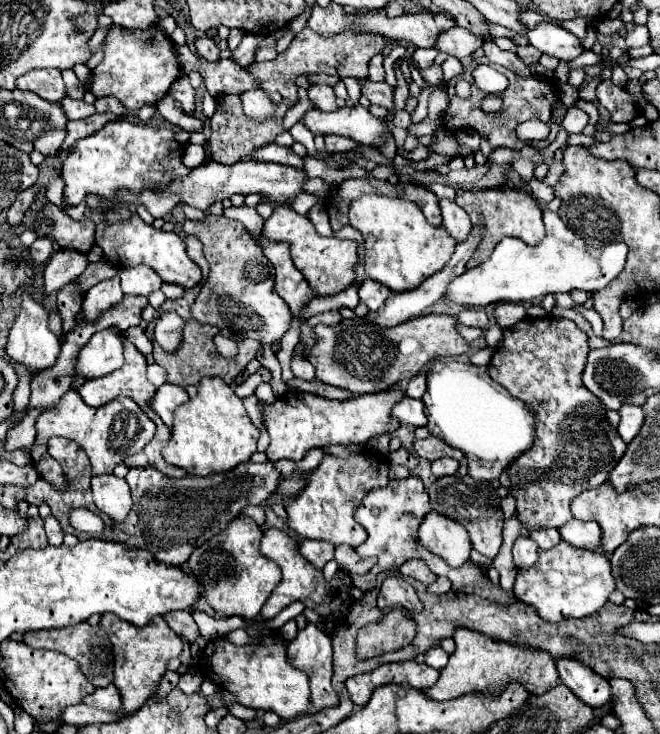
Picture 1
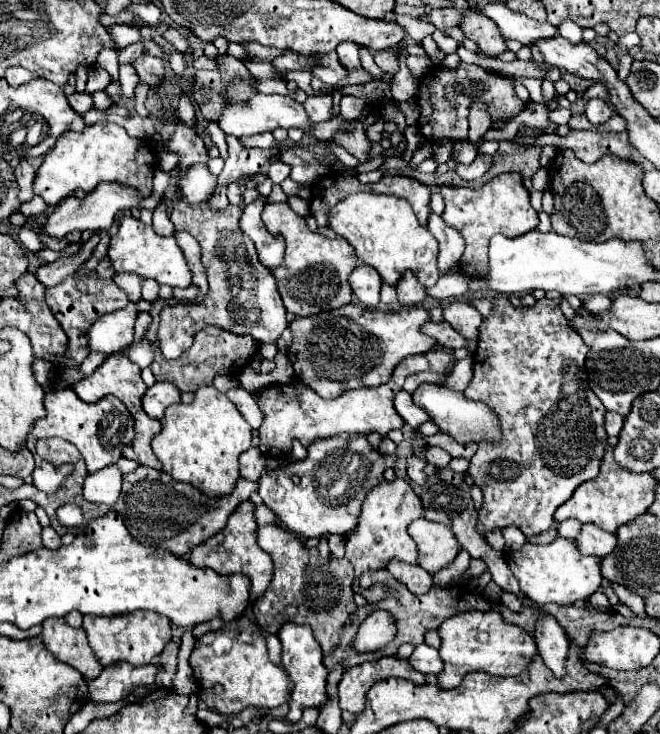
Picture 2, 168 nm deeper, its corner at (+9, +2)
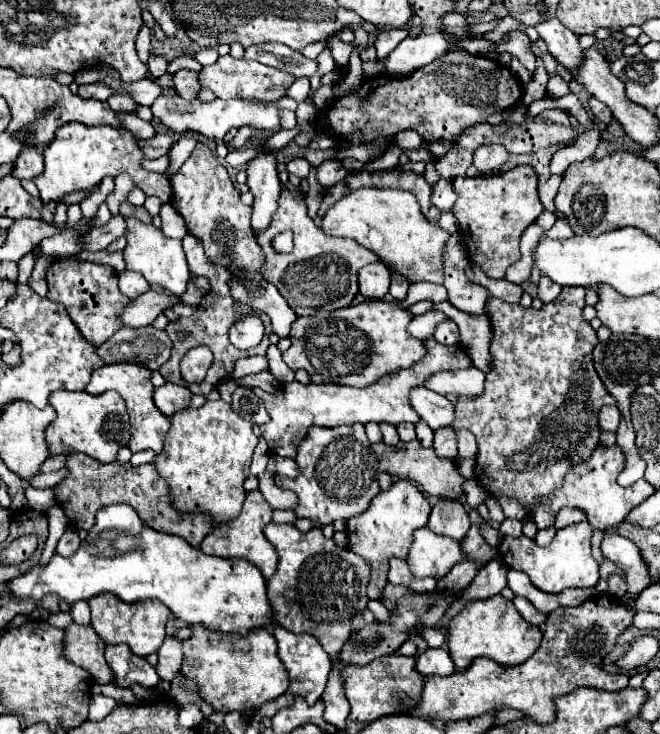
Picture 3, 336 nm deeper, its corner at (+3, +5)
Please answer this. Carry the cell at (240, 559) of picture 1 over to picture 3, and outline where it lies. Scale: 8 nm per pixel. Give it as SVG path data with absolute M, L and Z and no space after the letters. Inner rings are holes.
M258 489L250 491L246 495L242 513L230 523L222 523L220 527L216 525L212 529L212 533L202 541L200 549L208 555L216 555L216 557L224 557L224 559L246 559L262 571L264 579L270 579L274 575L276 567L278 567L278 555L276 555L274 547L268 543L268 539L262 533L268 519L272 519L272 507L268 505L268 501L262 497L262 493Z

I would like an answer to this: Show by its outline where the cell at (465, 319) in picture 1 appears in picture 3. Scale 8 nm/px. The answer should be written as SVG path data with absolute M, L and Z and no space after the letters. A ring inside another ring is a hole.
M450 301L436 303L434 309L442 311L444 315L448 315L448 319L452 319L458 325L462 349L470 355L474 367L488 373L488 367L490 367L490 361L492 361L490 355L488 355L488 343L490 343L490 337L492 337L492 327L488 323L488 317L464 313L460 309L456 309Z

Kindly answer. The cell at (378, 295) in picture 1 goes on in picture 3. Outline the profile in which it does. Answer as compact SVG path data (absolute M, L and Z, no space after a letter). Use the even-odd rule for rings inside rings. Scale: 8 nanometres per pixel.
M380 261L362 267L362 269L358 271L360 293L362 293L366 299L382 299L384 295L388 295L390 277L392 277L392 273L390 273L388 267L386 267L384 263L380 263Z

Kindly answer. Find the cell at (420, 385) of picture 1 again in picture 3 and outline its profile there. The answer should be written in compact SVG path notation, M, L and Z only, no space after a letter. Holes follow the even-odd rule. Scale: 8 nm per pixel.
M468 367L460 371L438 371L424 381L424 387L440 395L452 393L452 395L476 397L482 395L484 391L484 379L486 375L480 369Z

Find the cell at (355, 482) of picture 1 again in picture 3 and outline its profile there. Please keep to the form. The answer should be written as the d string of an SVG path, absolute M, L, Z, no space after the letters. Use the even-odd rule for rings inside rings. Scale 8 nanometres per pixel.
M360 423L352 427L332 429L312 427L312 431L308 431L308 439L300 443L296 463L300 467L300 475L296 479L276 475L276 485L282 489L290 489L298 495L296 517L306 517L310 521L320 523L322 527L330 525L336 519L346 521L364 513L370 501L380 493L380 469L418 483L430 495L440 495L448 499L464 497L462 485L466 479L458 473L454 461L436 457L432 449L424 449L416 439L410 443L398 443L394 447L388 447L382 441L370 443L364 425Z

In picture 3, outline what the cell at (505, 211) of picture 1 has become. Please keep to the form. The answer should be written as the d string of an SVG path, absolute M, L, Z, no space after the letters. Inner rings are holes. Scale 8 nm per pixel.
M520 165L500 175L478 175L478 177L456 177L452 179L458 195L452 215L458 219L460 235L466 243L470 259L490 277L502 279L508 269L508 259L520 259L518 243L528 225L542 213L538 199L538 179L532 167Z

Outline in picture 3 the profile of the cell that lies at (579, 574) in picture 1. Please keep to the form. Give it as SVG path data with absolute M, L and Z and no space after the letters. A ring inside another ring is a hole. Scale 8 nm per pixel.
M588 521L564 527L556 531L556 537L548 547L538 547L534 539L522 535L522 537L504 537L498 555L510 569L524 571L532 585L546 593L562 593L570 587L594 587L600 579L600 567L592 557L590 549L590 531L592 525Z

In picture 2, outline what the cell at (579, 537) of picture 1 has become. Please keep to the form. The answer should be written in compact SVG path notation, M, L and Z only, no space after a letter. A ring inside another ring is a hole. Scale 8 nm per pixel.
M584 524L580 536L576 538L576 544L582 554L592 554L592 556L604 558L606 554L610 554L614 550L614 546L618 544L618 538L616 538L616 534L604 532L594 524Z

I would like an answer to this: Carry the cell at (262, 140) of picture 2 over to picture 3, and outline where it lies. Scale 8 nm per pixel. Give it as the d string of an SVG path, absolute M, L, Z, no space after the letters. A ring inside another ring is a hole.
M242 127L242 129L238 129L236 137L228 143L228 147L230 149L242 149L242 147L246 147L252 141L252 137L254 137L254 131L250 127Z

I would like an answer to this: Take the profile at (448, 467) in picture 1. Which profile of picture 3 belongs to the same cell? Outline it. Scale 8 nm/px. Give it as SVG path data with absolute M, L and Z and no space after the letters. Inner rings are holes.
M442 427L442 429L436 431L436 435L434 435L434 451L442 459L458 457L456 437L454 437L454 429L452 427Z

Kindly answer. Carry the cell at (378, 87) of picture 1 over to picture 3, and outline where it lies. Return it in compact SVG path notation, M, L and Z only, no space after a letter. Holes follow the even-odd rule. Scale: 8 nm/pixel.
M260 43L244 49L246 59L260 61L264 65L288 71L294 77L312 77L318 71L316 59L306 59L302 53L282 45L282 43Z

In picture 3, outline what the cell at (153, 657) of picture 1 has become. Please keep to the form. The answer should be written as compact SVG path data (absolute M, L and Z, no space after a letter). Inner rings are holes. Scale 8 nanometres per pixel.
M98 595L88 603L92 609L92 627L106 645L126 643L132 653L140 657L146 657L160 649L166 635L166 621L170 617L170 609L164 603L150 599L144 603L124 603L114 595Z

